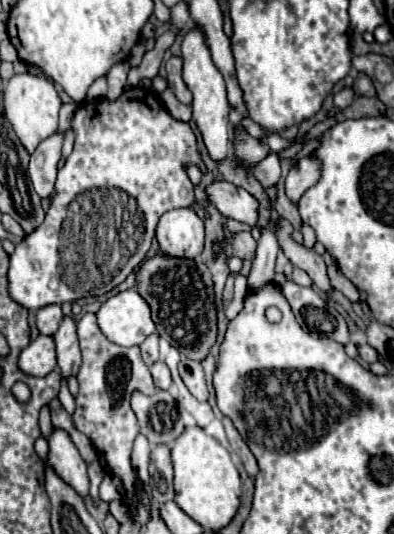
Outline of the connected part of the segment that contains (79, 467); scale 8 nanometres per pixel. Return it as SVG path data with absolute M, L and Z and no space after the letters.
M53 429L51 437L49 437L49 465L79 495L89 493L87 463L81 459L81 455L79 455L75 443L69 439L67 431Z

